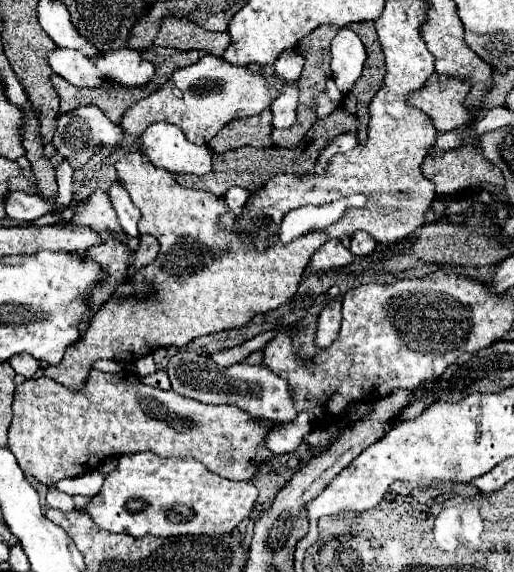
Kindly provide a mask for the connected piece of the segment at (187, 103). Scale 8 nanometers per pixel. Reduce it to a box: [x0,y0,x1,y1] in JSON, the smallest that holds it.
[119,55,285,145]

